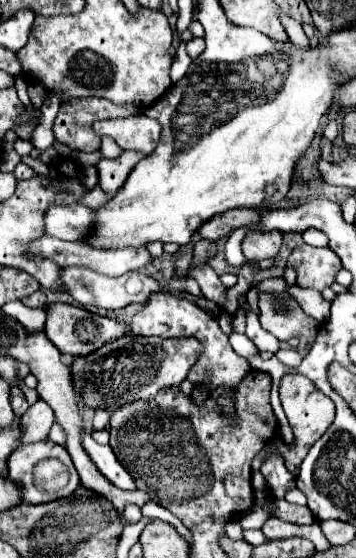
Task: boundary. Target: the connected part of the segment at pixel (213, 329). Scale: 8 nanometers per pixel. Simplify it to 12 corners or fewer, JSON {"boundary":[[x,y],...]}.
{"boundary":[[153,293],[133,315],[133,335],[195,337],[201,355],[187,379],[235,427],[235,389],[249,373],[217,317]]}

